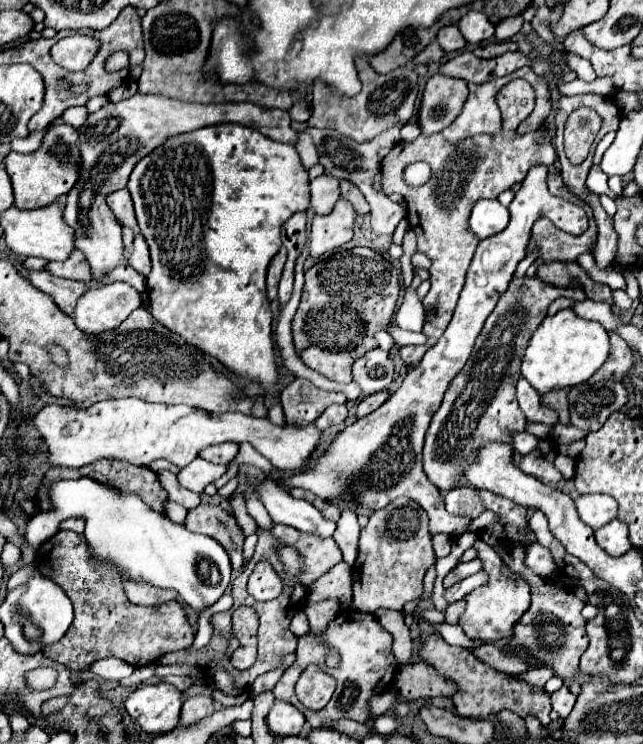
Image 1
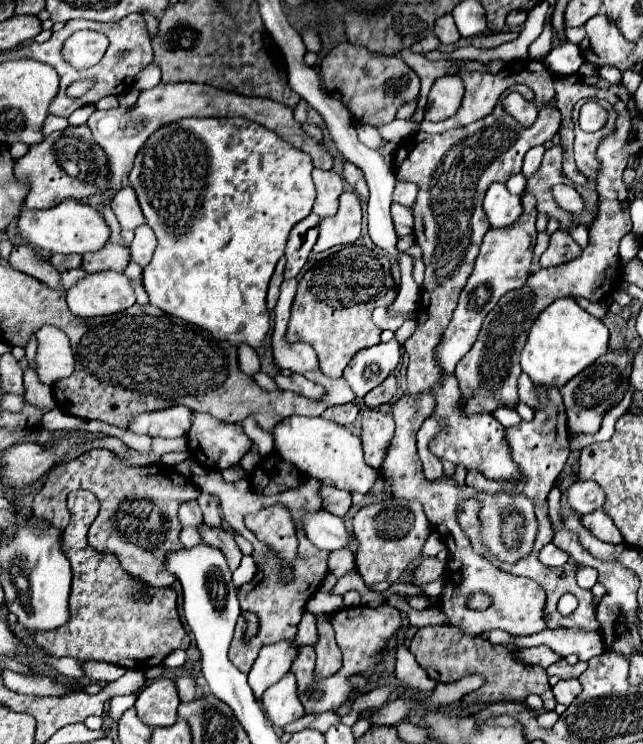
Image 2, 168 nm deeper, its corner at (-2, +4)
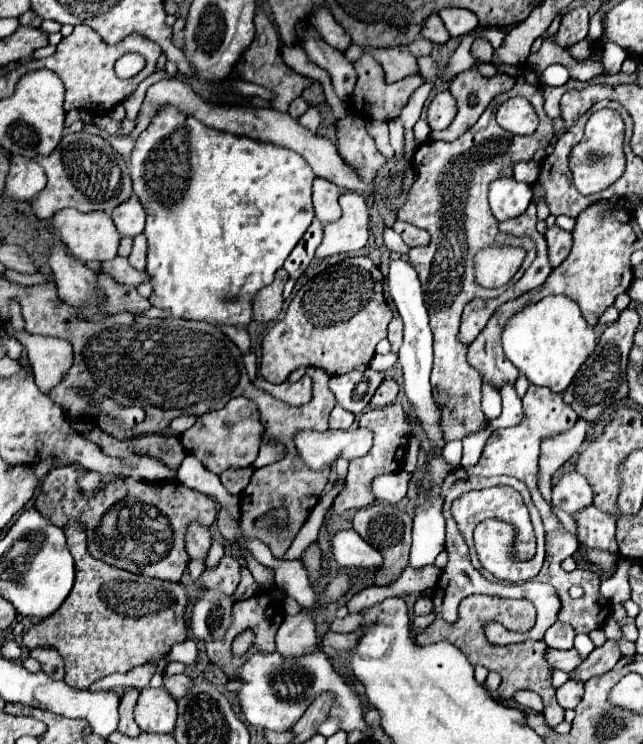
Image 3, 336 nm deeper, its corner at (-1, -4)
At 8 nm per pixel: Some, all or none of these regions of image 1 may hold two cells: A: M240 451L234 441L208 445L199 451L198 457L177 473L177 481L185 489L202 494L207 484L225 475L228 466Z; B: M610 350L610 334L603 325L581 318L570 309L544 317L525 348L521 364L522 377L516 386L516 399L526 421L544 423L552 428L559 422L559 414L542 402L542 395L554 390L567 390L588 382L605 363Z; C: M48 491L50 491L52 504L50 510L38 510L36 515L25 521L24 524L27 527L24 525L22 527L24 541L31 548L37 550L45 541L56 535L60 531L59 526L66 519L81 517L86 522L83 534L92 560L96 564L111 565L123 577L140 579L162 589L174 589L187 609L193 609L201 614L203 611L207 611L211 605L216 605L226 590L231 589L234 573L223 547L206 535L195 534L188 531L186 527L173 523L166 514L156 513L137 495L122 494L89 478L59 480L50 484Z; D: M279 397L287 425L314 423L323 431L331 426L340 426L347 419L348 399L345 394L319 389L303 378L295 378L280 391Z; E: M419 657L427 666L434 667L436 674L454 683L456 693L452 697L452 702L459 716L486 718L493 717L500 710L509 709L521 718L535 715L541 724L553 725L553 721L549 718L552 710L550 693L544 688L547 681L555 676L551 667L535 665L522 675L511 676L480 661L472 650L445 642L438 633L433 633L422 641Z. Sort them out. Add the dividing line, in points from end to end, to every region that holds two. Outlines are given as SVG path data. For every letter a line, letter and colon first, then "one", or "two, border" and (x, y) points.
A: two, border (198, 456), (213, 463), (228, 465)
B: two, border (522, 377), (531, 386), (541, 396)
C: one
D: two, border (346, 404), (333, 403), (314, 422)
E: two, border (517, 677), (521, 677), (532, 685), (543, 688)

